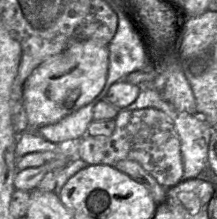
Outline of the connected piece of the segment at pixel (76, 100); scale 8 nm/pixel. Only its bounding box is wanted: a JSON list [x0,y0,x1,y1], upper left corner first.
[23,40,109,129]

